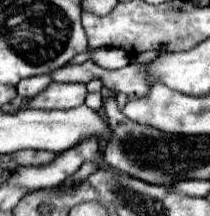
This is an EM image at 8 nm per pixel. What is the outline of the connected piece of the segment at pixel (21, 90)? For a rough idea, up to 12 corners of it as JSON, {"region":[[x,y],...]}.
{"region":[[51,76],[23,78],[17,84],[17,94],[33,98],[45,90]]}

